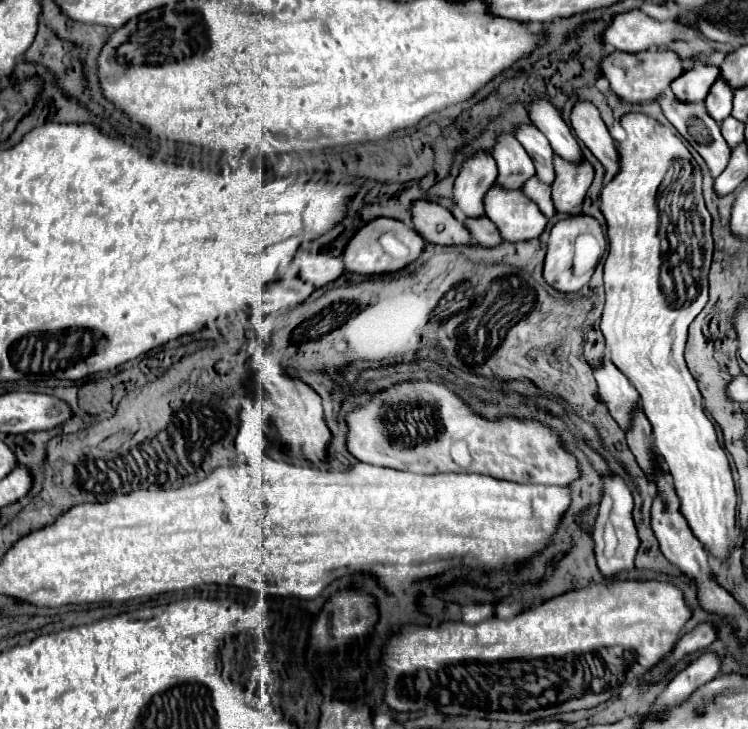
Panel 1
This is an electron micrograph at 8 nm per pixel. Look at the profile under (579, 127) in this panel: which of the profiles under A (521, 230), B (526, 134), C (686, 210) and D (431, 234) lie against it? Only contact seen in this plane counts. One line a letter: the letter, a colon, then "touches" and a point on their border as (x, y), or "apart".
A: apart
B: apart
C: touches (618, 168)
D: apart

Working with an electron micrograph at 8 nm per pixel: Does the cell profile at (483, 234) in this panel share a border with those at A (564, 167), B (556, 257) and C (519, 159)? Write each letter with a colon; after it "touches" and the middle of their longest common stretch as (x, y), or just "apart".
A: apart
B: apart
C: apart

